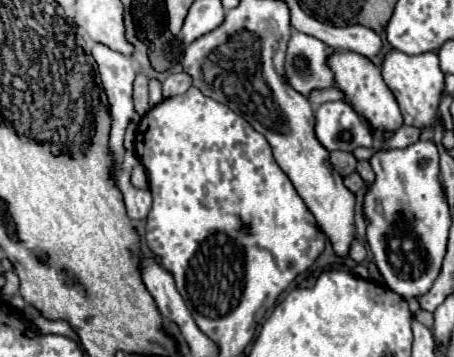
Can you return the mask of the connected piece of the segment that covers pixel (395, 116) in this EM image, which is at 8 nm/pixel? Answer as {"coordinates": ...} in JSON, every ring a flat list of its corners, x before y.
{"coordinates":[[334,51,326,63,334,73,334,85,344,93,344,101,348,101,348,105,352,105,360,119,372,129,374,139,384,141,386,133,394,133,400,127,400,109,394,93,382,81,380,65,374,65,368,57,354,51]]}

